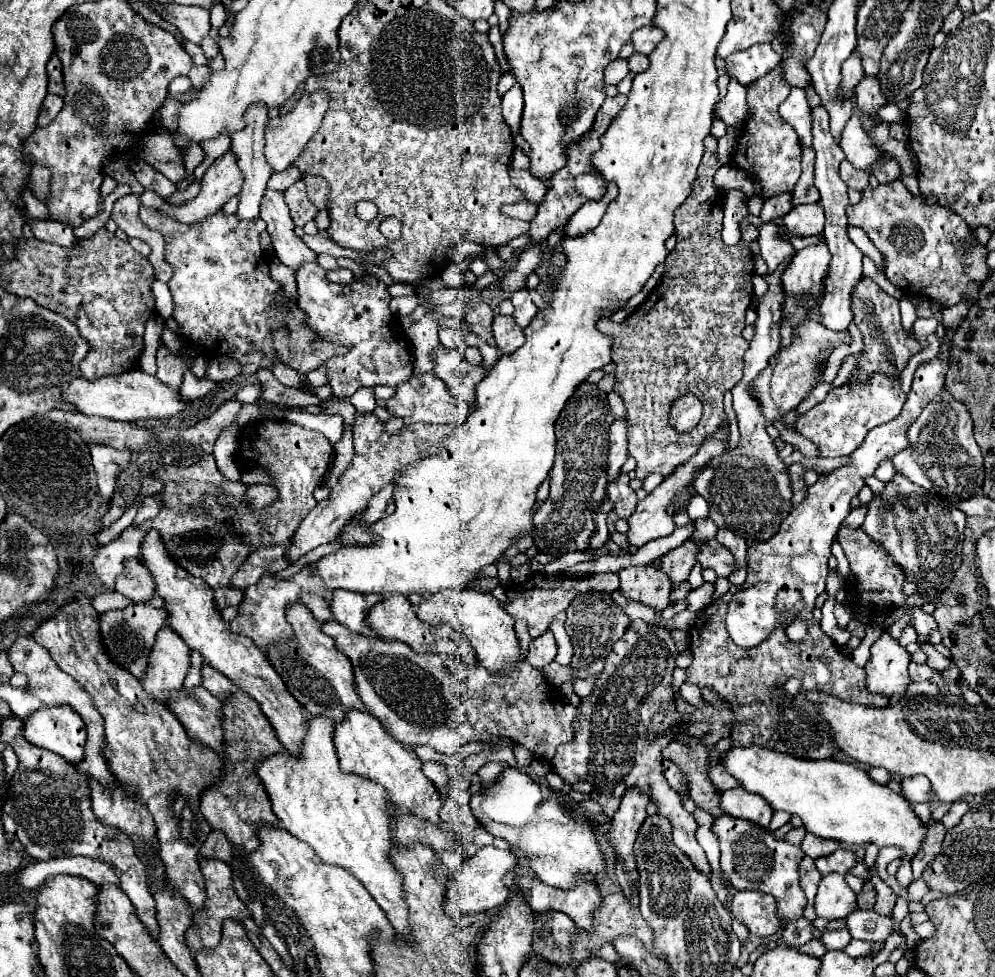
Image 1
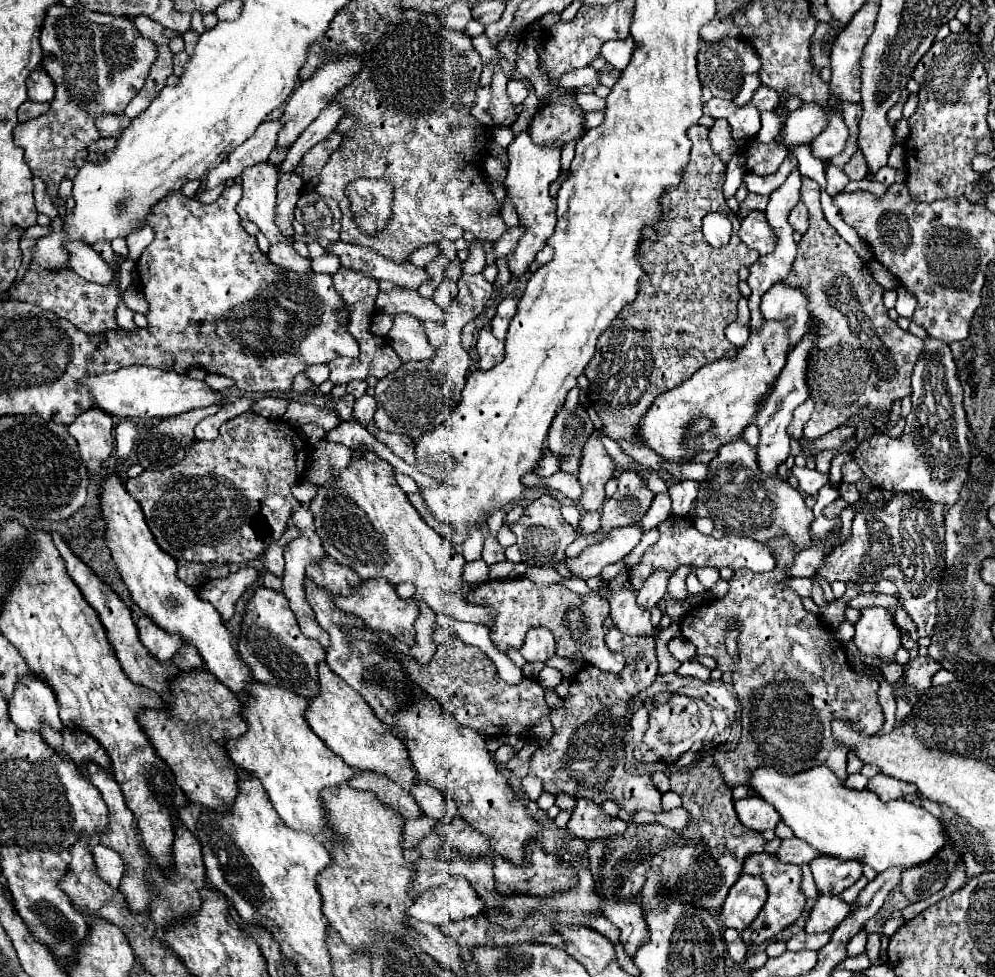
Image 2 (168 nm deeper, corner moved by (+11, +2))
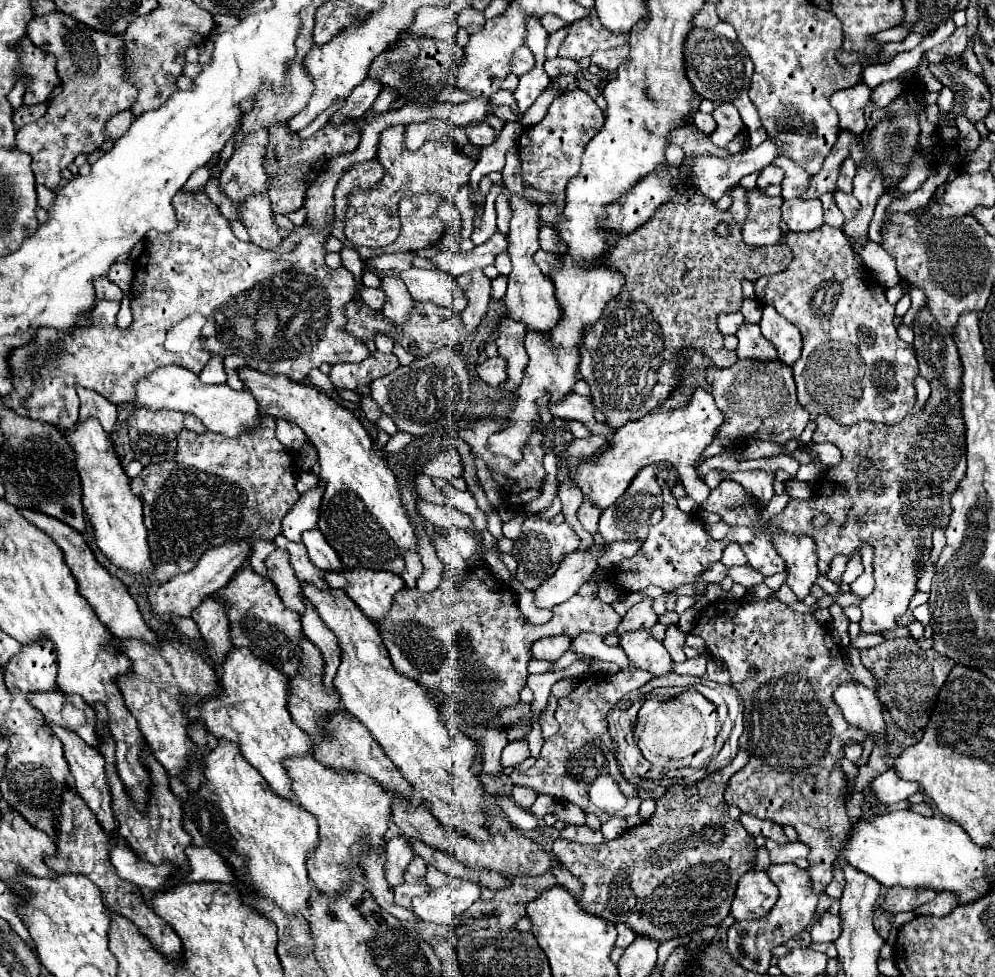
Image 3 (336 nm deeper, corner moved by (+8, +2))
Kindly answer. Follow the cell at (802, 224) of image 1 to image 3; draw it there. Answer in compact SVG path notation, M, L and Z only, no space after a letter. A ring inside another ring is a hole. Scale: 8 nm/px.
M790 199L782 203L782 219L790 231L812 231L824 223L820 199Z

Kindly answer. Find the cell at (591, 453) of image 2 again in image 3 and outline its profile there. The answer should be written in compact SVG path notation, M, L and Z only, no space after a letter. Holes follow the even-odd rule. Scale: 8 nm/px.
M584 499L584 503L580 505L578 509L578 519L582 523L582 527L588 531L588 533L596 533L598 529L598 519L600 519L600 507L596 507L590 499Z

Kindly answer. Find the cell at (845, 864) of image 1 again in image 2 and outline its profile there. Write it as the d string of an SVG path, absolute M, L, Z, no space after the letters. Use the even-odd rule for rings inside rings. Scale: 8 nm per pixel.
M819 855L809 865L819 893L829 893L829 895L839 895L841 891L857 883L859 877L863 875L859 863L841 861L829 855Z

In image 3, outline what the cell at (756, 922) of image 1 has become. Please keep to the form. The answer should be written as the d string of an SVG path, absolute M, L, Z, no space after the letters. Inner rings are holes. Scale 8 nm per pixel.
M748 871L740 877L736 897L732 901L730 915L736 921L760 919L778 899L776 885L768 879L764 871Z

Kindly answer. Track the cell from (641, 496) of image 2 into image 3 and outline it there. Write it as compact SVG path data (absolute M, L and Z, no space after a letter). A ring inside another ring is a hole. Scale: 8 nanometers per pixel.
M648 465L644 467L630 483L630 487L622 493L620 499L608 509L602 511L598 533L604 537L606 543L614 541L634 541L634 539L646 539L648 529L656 525L662 517L662 489L656 481L656 467Z

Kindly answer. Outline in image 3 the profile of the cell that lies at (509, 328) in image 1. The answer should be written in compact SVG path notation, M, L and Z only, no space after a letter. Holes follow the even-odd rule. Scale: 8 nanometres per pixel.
M500 355L498 357L490 357L490 359L486 359L484 363L480 363L476 367L476 373L480 375L482 381L486 381L492 387L502 385L506 381L506 361Z

